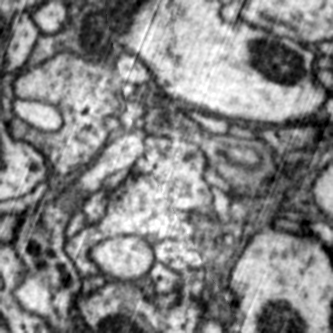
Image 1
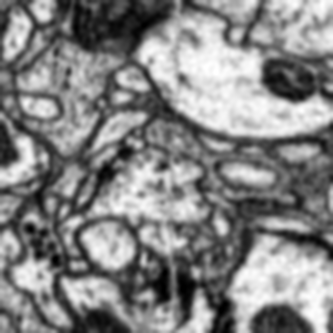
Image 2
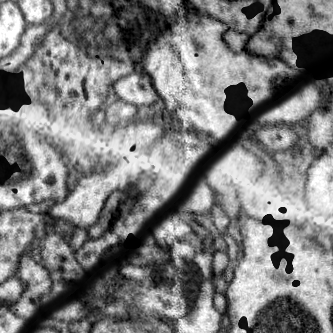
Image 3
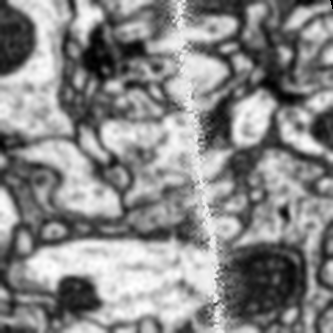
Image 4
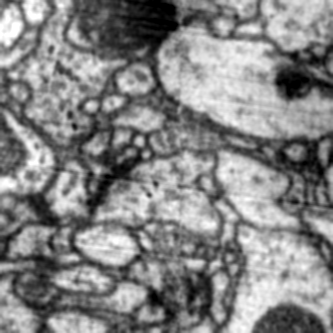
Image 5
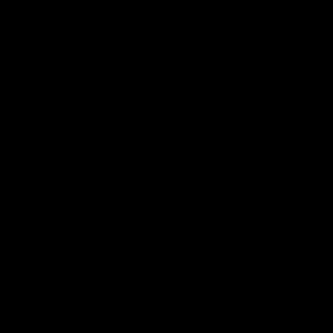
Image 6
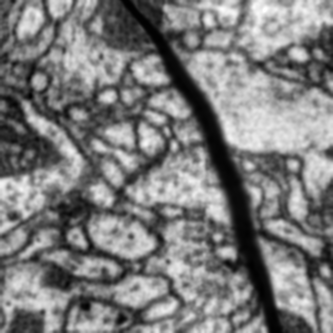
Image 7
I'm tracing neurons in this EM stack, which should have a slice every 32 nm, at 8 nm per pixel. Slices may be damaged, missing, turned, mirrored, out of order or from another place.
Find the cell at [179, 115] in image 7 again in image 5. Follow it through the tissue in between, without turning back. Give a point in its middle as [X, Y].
[147, 118]

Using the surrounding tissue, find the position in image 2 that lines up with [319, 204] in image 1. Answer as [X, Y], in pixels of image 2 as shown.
[330, 217]

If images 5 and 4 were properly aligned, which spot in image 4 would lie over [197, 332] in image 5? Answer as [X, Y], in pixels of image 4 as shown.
[87, 23]

